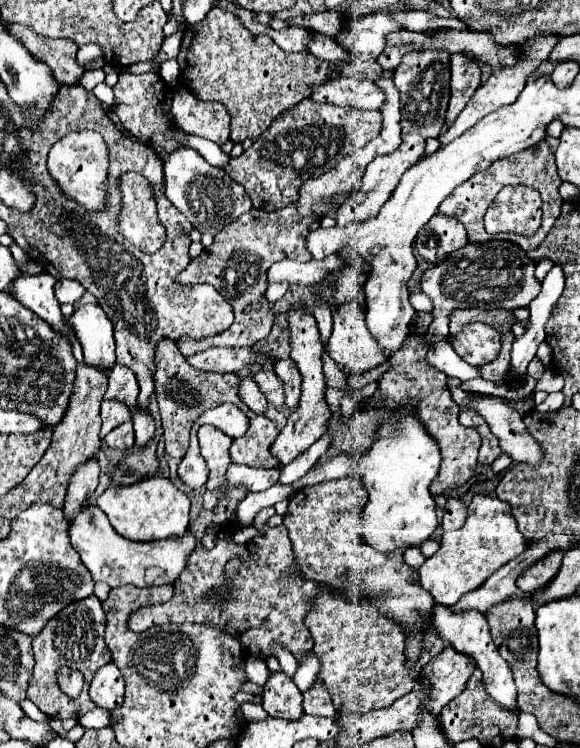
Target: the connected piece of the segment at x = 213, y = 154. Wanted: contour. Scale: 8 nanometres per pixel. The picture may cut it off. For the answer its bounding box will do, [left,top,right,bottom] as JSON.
[170,136,230,168]

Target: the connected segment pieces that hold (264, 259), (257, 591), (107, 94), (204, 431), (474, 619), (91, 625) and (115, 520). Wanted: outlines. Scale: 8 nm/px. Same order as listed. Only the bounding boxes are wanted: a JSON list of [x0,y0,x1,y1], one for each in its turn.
[[178,76,400,356],[128,492,324,660],[93,82,114,106],[198,426,232,490],[432,604,518,712],[28,596,110,720],[96,476,190,542]]

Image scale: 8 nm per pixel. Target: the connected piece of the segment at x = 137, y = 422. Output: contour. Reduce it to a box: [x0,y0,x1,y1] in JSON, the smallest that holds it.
[132,408,154,446]

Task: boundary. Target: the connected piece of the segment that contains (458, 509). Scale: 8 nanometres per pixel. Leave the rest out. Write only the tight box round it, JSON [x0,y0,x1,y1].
[442,498,466,532]

